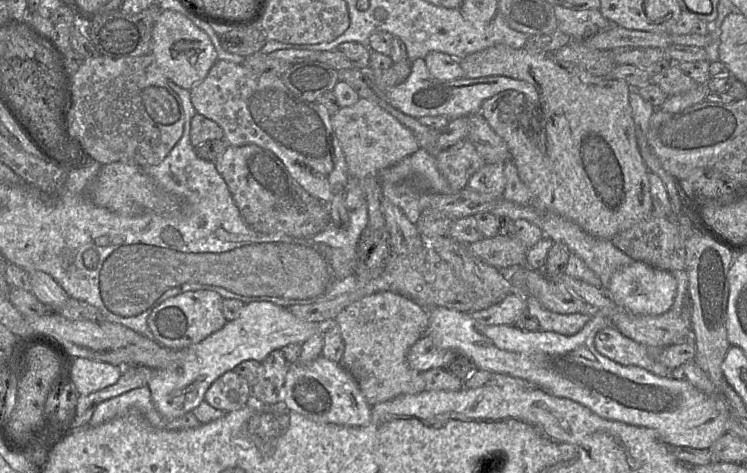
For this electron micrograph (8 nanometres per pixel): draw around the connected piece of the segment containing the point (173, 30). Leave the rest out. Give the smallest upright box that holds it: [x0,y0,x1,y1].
[151,10,218,91]

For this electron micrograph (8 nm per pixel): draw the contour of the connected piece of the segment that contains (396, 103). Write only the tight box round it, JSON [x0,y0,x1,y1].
[384,59,537,119]

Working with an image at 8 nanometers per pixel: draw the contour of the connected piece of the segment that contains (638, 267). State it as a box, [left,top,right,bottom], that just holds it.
[606,261,677,315]

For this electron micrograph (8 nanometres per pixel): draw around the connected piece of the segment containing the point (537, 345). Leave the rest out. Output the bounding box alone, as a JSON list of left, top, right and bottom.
[425,307,730,449]

